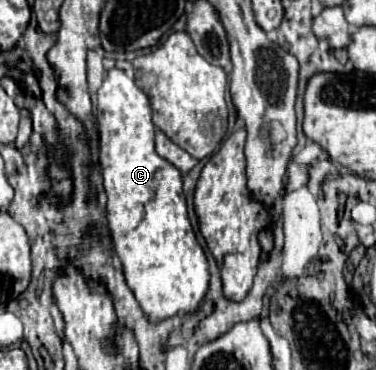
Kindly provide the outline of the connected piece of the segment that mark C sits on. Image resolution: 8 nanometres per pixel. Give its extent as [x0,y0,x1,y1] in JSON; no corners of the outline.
[98,68,208,320]

